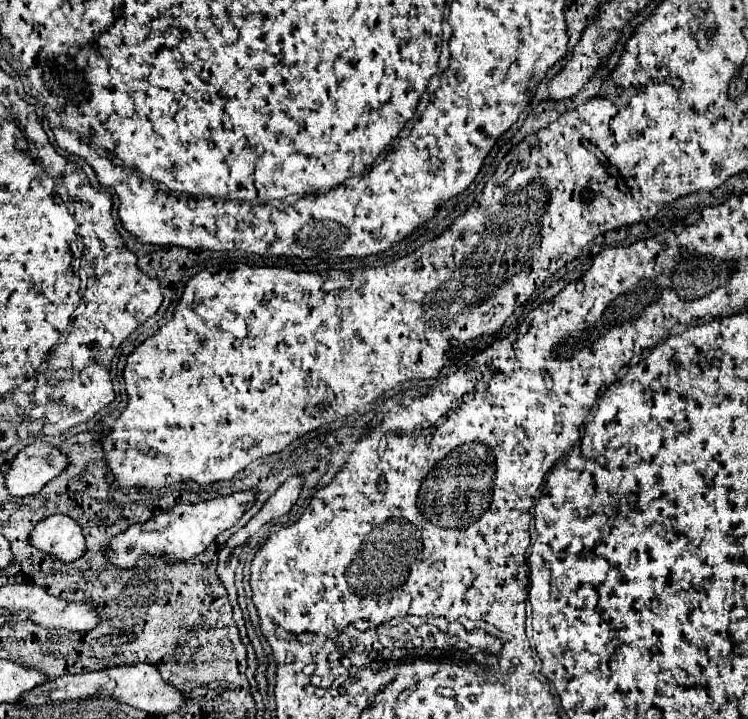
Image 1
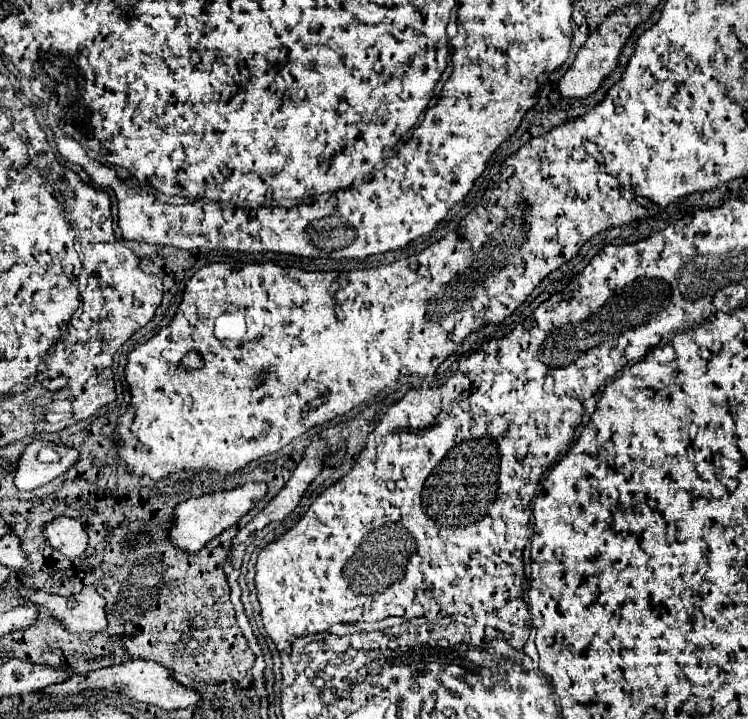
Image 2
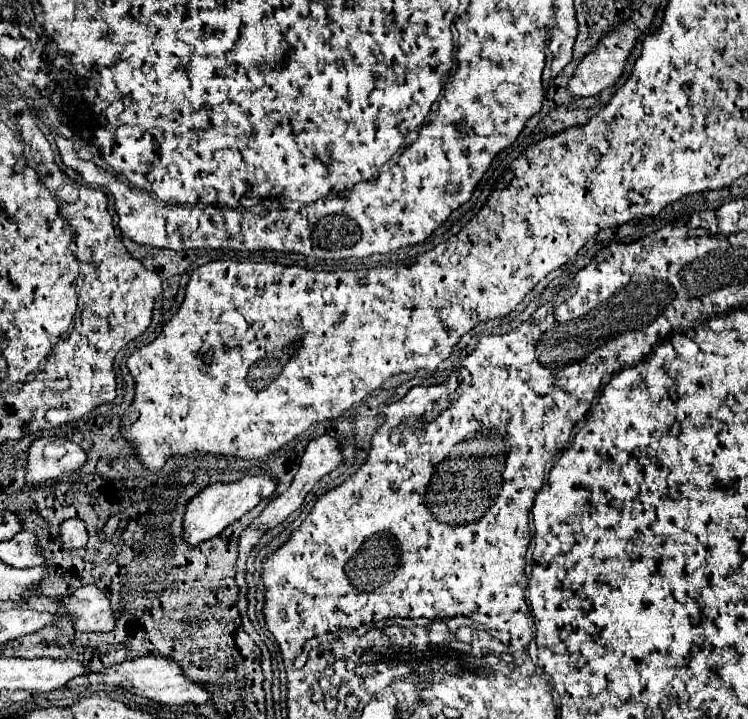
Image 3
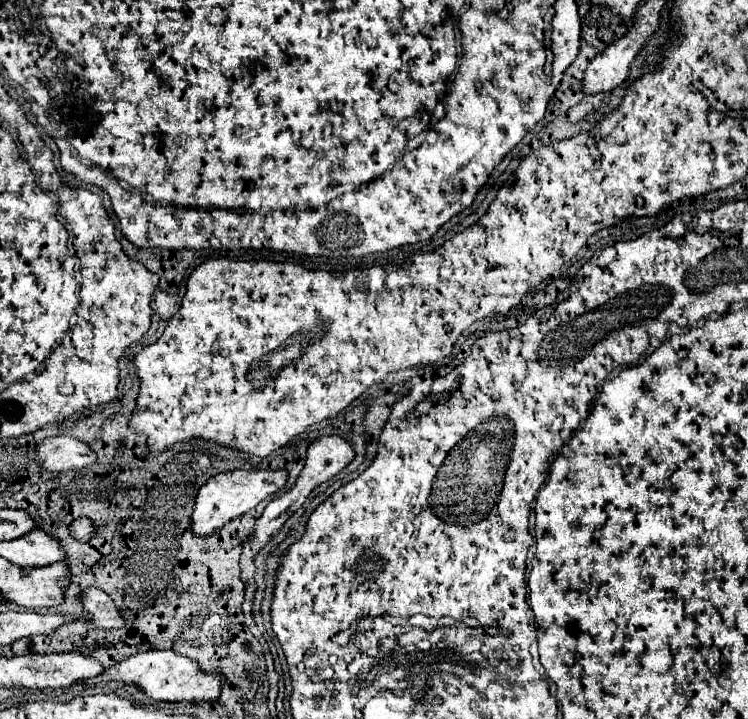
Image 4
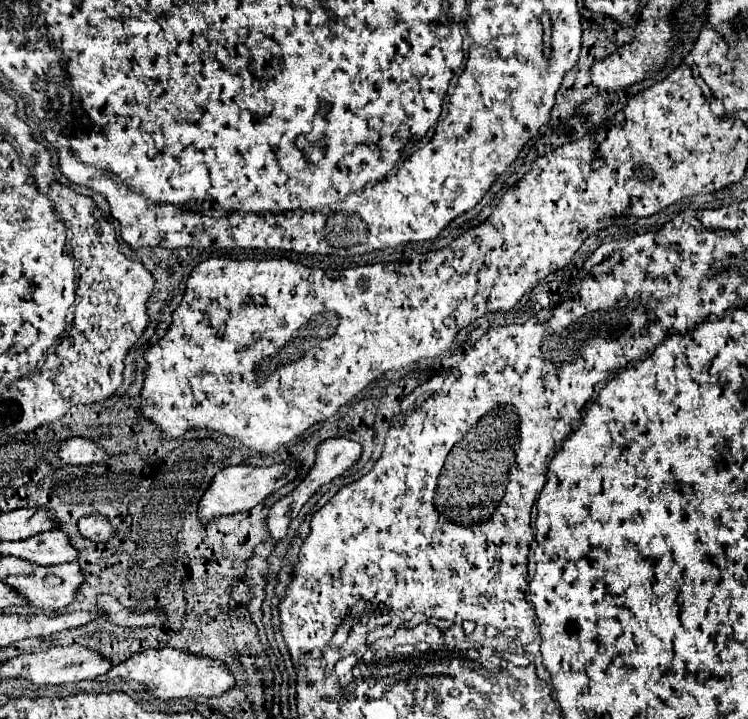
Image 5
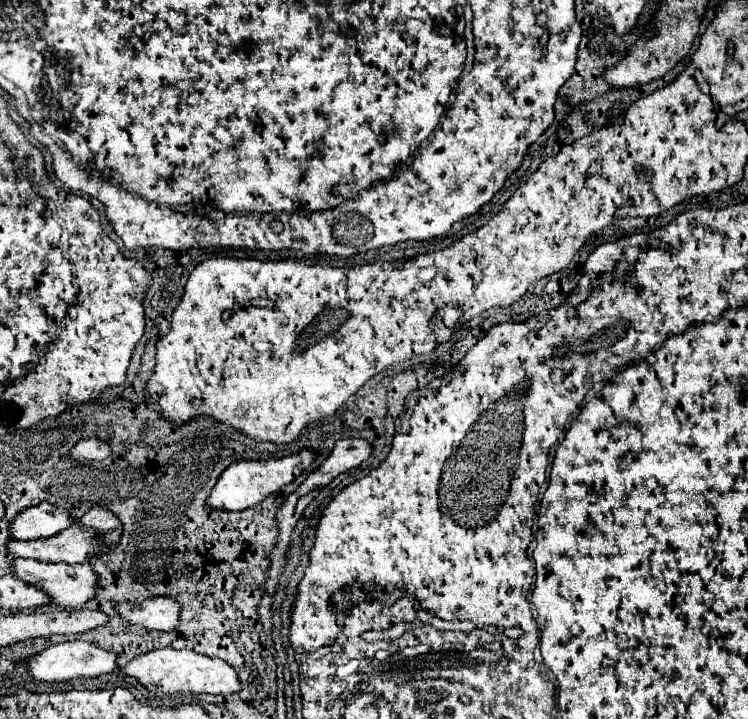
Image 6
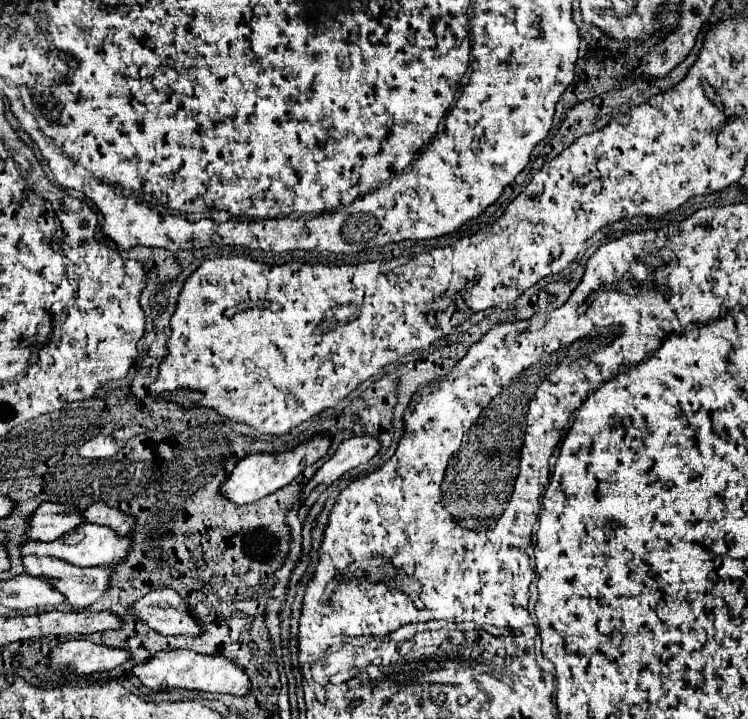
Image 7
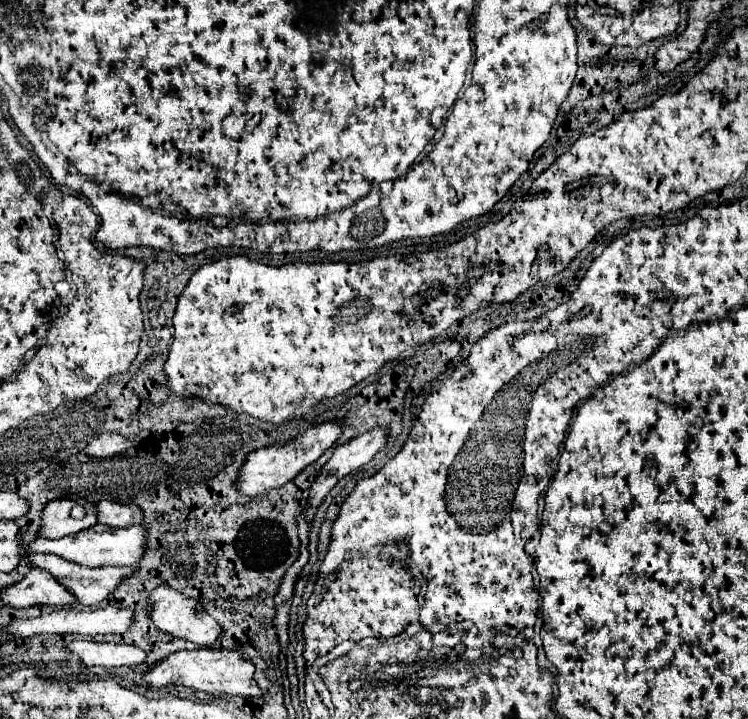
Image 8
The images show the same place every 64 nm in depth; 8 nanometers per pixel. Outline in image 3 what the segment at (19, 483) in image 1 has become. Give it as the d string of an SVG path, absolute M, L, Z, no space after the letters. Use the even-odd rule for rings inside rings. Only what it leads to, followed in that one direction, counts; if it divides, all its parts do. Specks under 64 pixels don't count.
M36 438L28 450L24 482L28 486L44 484L46 480L78 470L84 462L86 452L78 444L64 438Z

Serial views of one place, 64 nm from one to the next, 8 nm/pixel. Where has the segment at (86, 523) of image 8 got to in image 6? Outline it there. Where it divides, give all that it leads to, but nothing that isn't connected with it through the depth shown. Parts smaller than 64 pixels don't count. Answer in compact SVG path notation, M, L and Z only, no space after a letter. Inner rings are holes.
M42 502L16 514L16 518L10 522L10 538L12 540L48 538L54 536L56 532L62 532L68 526L70 520L64 508Z

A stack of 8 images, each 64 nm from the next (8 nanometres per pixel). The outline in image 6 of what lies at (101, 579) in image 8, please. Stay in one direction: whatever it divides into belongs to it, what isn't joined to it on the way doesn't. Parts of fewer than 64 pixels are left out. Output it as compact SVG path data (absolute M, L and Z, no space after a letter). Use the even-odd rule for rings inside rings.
M16 558L12 560L12 576L18 580L24 580L26 584L32 584L40 592L44 592L50 598L50 606L60 606L60 608L78 608L86 600L94 598L94 584L96 584L96 574L88 564L44 564L38 560L28 560L28 558Z

